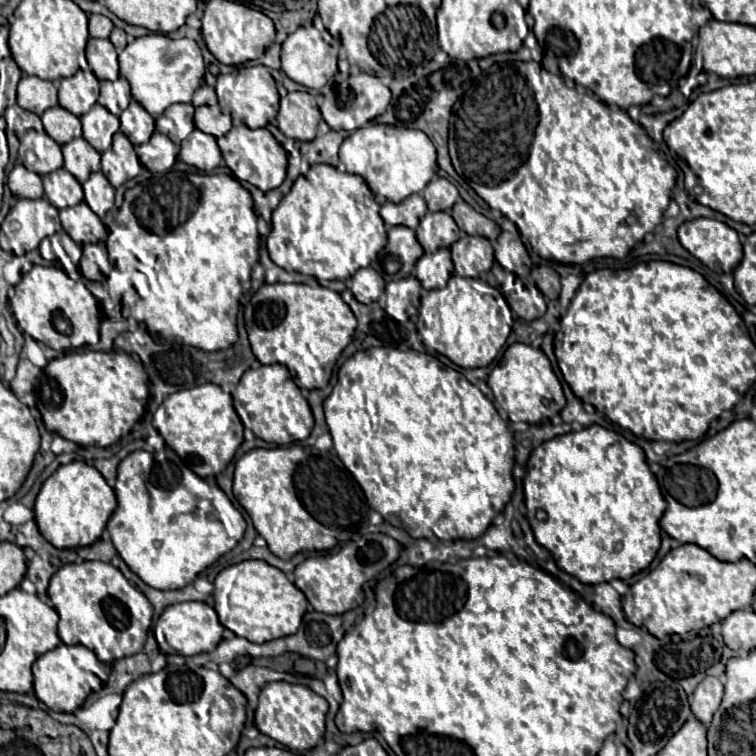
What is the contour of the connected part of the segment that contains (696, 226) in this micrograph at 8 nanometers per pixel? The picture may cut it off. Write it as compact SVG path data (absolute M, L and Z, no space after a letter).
M696 218L678 228L680 244L704 266L730 274L742 260L738 232L714 218Z

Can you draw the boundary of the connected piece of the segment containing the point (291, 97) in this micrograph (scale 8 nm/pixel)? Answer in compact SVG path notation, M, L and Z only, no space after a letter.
M288 92L280 100L278 128L284 136L294 140L314 140L320 120L322 116L312 94Z

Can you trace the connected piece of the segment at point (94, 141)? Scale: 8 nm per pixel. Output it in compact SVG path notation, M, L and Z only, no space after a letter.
M94 104L88 114L80 116L80 120L82 120L84 138L86 138L98 152L106 152L106 150L112 146L112 136L119 131L119 117L108 112L104 106Z

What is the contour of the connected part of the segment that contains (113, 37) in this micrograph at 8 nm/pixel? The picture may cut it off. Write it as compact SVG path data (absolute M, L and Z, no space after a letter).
M114 28L114 30L112 30L112 34L110 34L110 42L114 44L114 48L116 48L118 52L122 52L122 50L124 50L124 46L128 44L128 36L126 36L126 32L124 32L124 30Z

